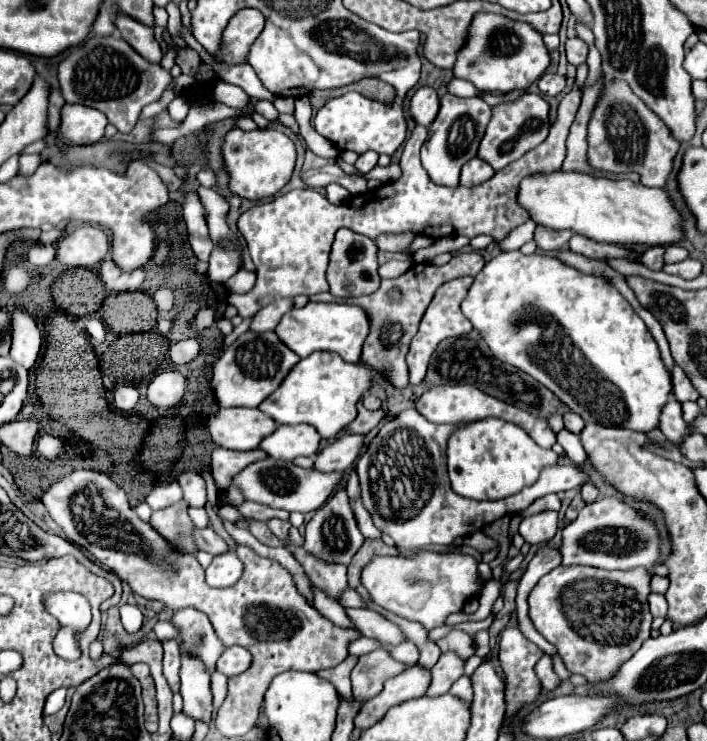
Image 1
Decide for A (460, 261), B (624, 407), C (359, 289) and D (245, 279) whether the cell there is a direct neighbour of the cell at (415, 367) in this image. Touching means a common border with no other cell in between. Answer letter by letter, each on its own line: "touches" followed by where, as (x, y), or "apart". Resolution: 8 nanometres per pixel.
A: touches (422, 318)
B: touches (460, 306)
C: apart
D: apart

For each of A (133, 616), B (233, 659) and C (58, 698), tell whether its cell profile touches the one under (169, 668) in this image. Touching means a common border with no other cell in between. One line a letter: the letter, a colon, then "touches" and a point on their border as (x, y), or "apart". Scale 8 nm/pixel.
A: apart
B: apart
C: apart

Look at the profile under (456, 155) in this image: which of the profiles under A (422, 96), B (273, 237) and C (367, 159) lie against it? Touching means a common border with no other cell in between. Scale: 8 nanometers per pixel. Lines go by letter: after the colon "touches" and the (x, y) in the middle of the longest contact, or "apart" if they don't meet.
A: touches (437, 113)
B: touches (426, 170)
C: apart

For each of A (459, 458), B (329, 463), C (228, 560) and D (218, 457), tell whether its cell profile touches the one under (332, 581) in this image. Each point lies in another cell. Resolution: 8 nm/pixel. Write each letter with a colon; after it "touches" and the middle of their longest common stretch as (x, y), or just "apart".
A: apart
B: apart
C: apart
D: apart

